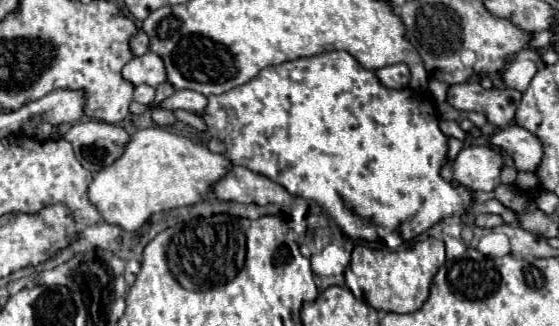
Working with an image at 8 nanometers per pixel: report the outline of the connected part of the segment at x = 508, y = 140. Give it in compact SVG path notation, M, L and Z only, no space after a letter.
M511 124L507 128L497 128L491 136L491 144L507 152L517 170L533 172L539 166L539 160L543 156L539 140L535 140L531 132L519 128L517 124Z

